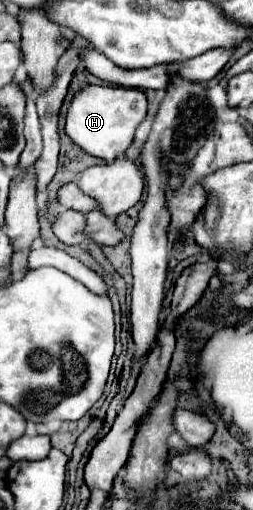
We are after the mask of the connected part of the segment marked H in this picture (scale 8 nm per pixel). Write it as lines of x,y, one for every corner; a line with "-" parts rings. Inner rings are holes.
85,86
71,102
65,130
67,136
87,154
113,162
131,146
135,130
145,120
145,114
147,96
143,90
119,86

